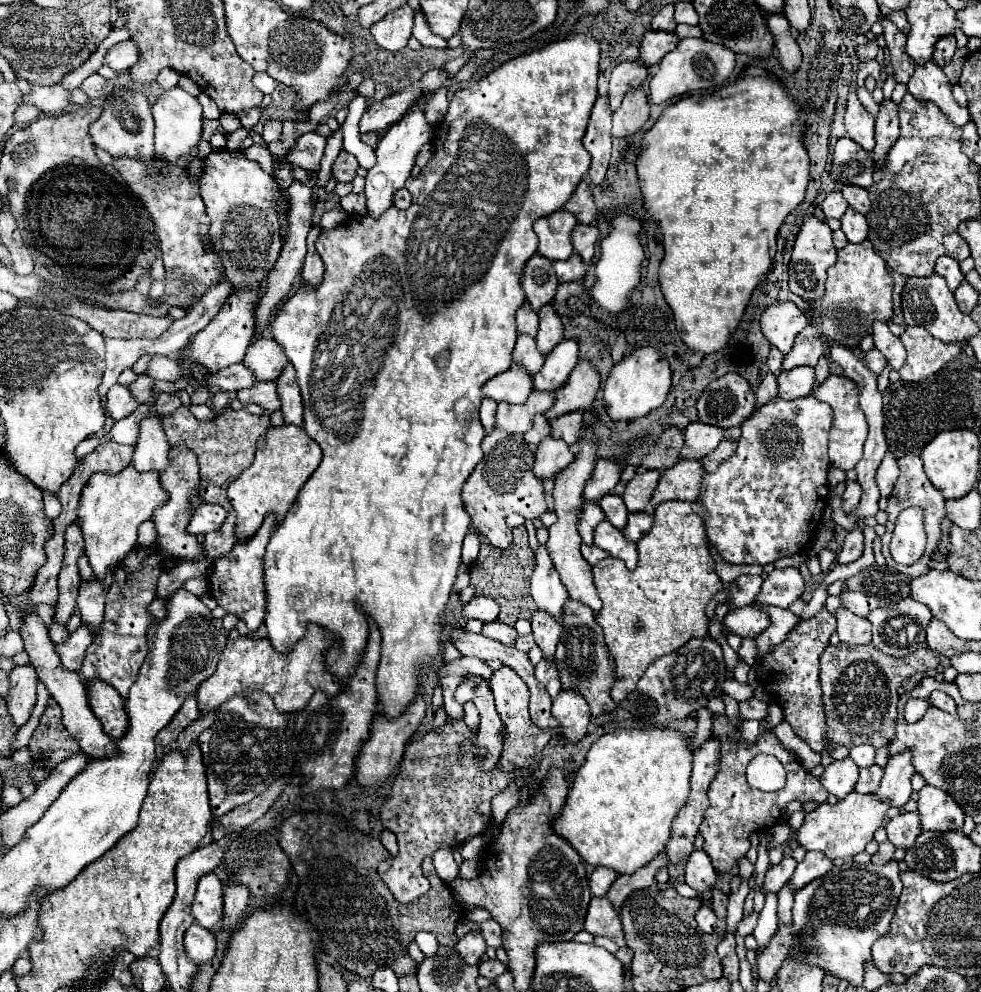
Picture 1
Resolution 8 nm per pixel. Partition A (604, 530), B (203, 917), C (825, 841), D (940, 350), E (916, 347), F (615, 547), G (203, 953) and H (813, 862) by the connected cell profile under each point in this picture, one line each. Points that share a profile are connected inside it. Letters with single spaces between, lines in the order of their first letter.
A F
B
C
D E
G
H

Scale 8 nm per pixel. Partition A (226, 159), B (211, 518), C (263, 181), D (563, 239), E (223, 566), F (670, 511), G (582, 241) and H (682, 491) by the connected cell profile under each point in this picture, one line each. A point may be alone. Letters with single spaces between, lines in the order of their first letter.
A C
B
D
E
F
G
H

